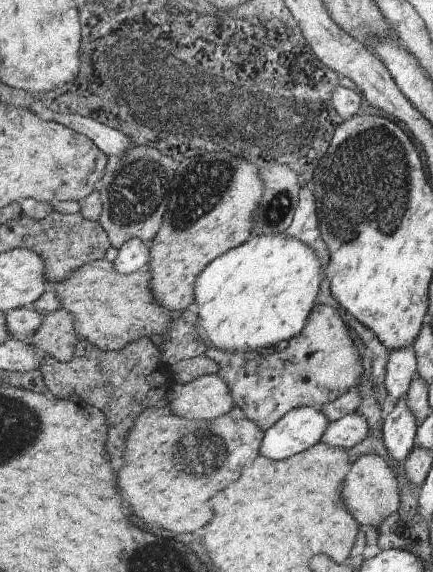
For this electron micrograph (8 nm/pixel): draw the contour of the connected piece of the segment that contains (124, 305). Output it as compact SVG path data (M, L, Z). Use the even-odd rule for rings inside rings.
M95 260L91 263L81 265L73 275L69 275L65 281L48 283L49 290L55 291L61 307L65 311L71 311L75 317L75 333L89 343L97 345L103 351L123 349L128 343L133 343L141 337L152 337L153 335L166 335L173 326L175 314L165 307L161 307L155 301L154 292L151 291L151 271L147 267L141 268L133 273L119 273L114 263L108 260Z

